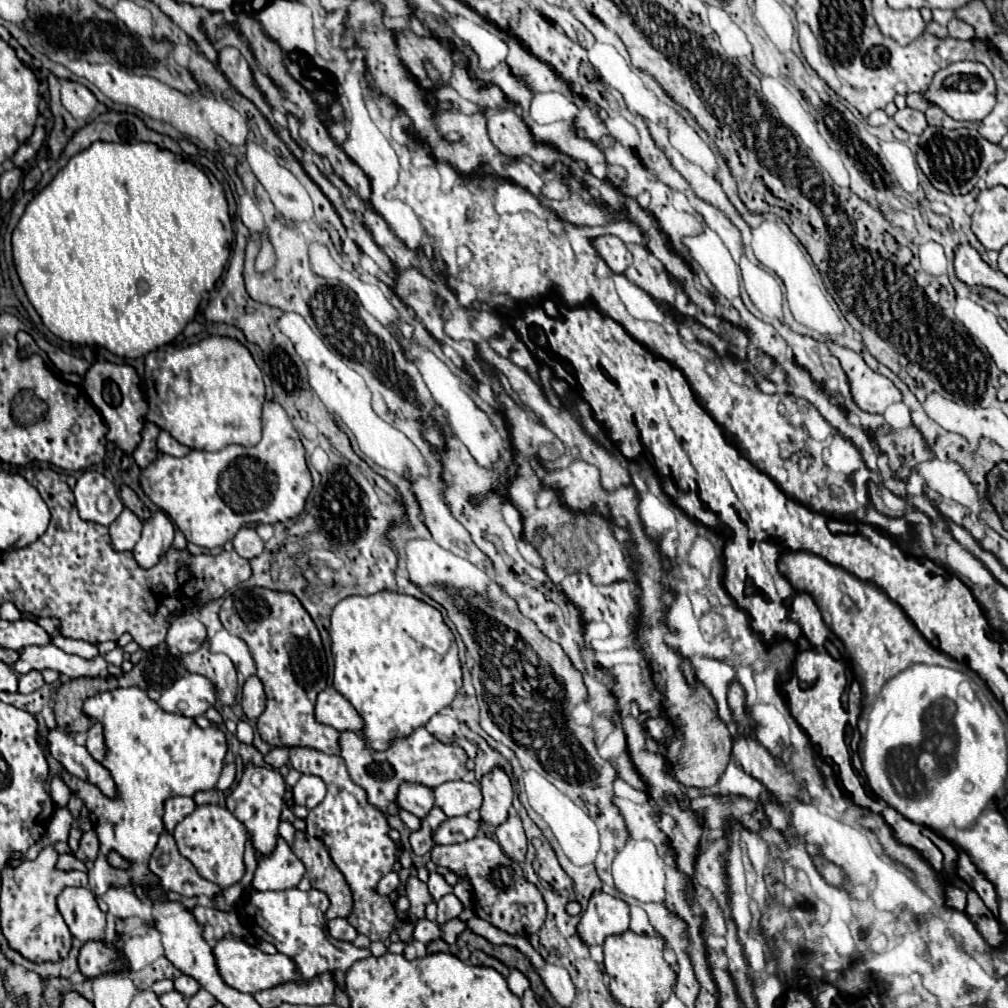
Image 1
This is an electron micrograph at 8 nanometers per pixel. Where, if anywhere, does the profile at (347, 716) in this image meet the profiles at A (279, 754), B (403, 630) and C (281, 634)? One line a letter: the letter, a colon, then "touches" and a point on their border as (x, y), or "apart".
A: apart
B: touches (351, 706)
C: touches (316, 718)

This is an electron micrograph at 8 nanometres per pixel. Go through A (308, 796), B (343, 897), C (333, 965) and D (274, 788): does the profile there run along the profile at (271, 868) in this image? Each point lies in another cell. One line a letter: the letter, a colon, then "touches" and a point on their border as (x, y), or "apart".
A: apart
B: touches (299, 859)
C: touches (271, 891)
D: touches (271, 851)

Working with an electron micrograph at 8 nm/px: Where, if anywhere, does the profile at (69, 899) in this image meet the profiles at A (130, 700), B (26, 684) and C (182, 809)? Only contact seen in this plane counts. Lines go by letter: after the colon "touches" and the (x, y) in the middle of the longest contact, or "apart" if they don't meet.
A: touches (92, 891)
B: apart
C: apart

